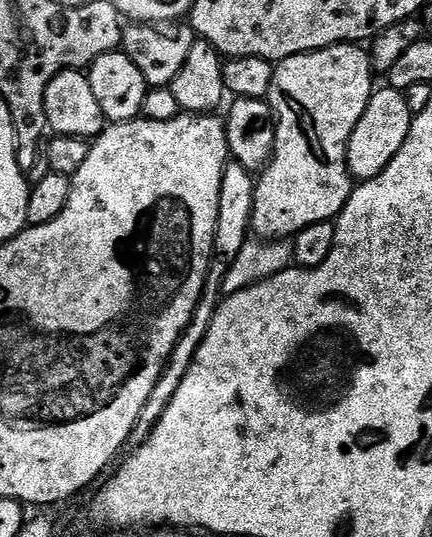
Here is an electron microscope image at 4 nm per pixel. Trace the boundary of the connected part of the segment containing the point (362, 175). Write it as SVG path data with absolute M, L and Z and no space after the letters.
M388 87L378 88L373 98L367 103L367 111L363 111L363 119L355 123L355 131L351 131L351 139L347 143L347 163L349 175L358 182L375 179L399 155L399 147L407 143L407 131L411 131L414 113L407 107L404 92Z

